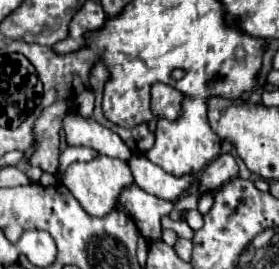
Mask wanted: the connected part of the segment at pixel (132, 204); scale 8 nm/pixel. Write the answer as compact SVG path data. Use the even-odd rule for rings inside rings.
M130 184L120 192L118 204L136 222L140 234L148 242L160 240L160 218L164 214L170 214L170 210L174 206L168 200L162 200L162 198L156 198L156 196L144 192L136 184Z

